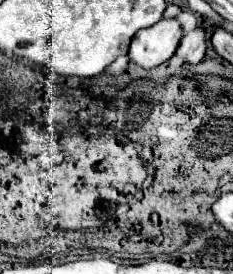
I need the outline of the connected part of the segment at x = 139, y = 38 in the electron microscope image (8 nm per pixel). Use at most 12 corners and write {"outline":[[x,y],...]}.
{"outline":[[178,20],[140,30],[128,58],[144,70],[164,64],[182,36]]}

